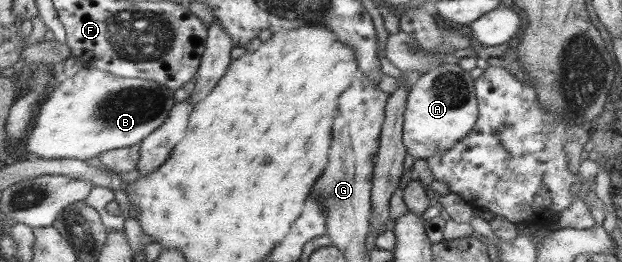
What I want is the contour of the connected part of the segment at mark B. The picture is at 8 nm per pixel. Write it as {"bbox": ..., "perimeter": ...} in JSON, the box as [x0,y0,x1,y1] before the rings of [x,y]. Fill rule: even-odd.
{"bbox":[25,68,174,161],"perimeter":[[[82,68],[72,77],[62,77],[59,81],[59,86],[54,89],[48,99],[40,104],[37,117],[34,119],[33,127],[30,128],[28,138],[26,138],[25,141],[25,152],[34,153],[34,155],[38,155],[40,159],[80,159],[86,161],[86,159],[103,154],[104,151],[130,147],[139,144],[148,134],[154,133],[159,126],[162,126],[174,103],[173,91],[170,91],[170,89],[166,87],[162,87],[160,83],[140,78],[121,78],[120,76],[115,76],[111,72],[102,71],[98,68]]]}

